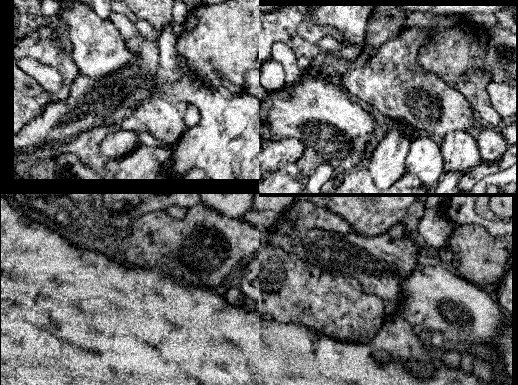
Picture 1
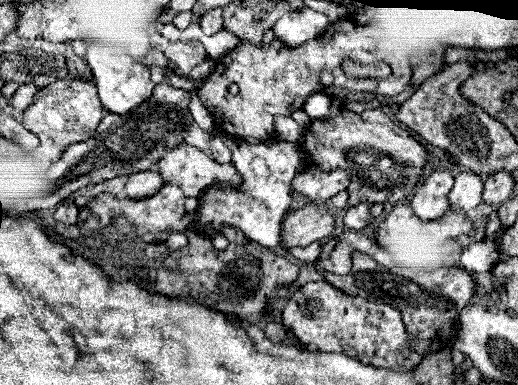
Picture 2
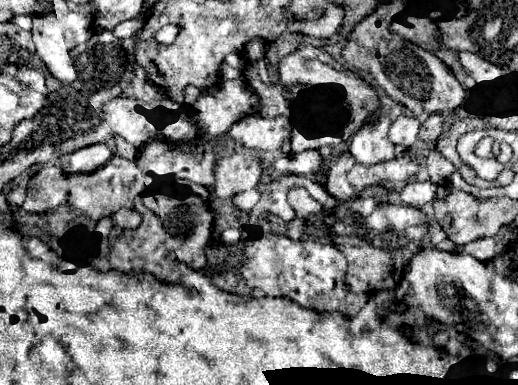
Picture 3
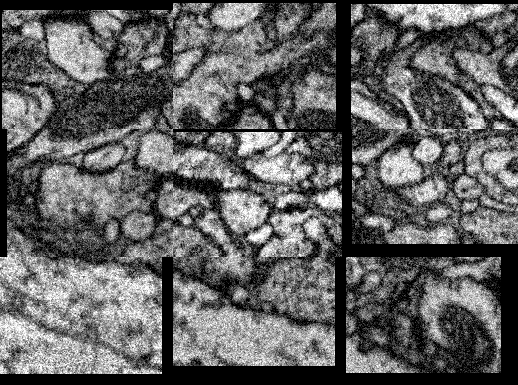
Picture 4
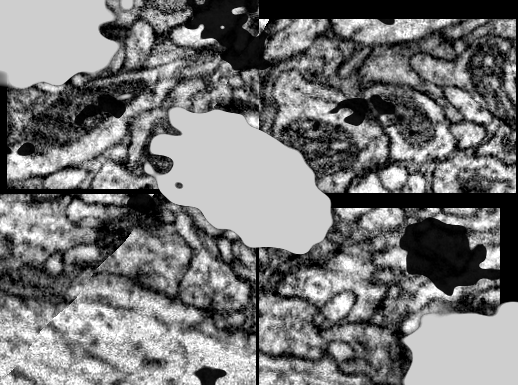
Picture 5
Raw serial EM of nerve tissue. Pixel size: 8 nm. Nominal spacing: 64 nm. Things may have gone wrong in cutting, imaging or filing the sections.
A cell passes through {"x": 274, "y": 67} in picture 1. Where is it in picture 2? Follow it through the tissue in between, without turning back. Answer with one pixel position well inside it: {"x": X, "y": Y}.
{"x": 318, "y": 107}

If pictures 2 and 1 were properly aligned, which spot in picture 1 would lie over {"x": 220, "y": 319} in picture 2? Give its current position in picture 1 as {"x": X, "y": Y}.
{"x": 183, "y": 291}

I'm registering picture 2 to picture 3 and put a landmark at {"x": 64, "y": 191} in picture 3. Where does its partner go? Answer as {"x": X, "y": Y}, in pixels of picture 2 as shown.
{"x": 112, "y": 216}

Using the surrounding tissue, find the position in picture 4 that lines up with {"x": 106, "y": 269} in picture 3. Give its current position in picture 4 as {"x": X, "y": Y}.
{"x": 102, "y": 257}

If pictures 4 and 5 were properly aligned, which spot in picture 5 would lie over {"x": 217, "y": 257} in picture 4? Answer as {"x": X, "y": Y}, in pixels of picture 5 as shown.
{"x": 202, "y": 275}

